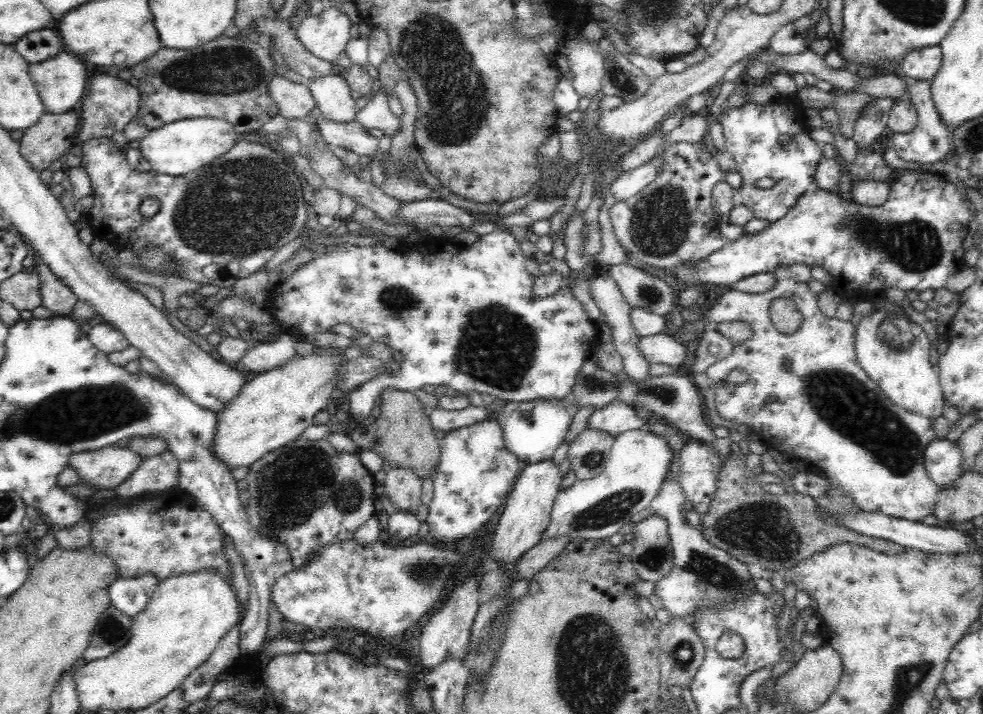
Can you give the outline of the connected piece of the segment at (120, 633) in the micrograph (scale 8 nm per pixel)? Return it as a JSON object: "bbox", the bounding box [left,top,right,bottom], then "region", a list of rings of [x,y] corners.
{"bbox":[83,606,133,662],"region":[[[108,606],[98,618],[83,658],[90,662],[116,653],[130,639],[133,624],[133,617],[124,614],[115,606]]]}

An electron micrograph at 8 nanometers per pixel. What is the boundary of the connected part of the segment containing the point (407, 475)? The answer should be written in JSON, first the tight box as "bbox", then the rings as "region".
{"bbox":[383,467,423,513],"region":[[[408,467],[387,468],[383,483],[384,492],[394,503],[396,509],[406,509],[412,513],[420,512],[423,479]]]}

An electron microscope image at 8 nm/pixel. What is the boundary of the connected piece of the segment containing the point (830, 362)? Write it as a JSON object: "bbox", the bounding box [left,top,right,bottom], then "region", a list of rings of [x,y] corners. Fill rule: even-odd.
{"bbox":[705,265,939,523],"region":[[[780,265],[779,267],[773,268],[771,273],[773,274],[773,279],[775,281],[773,282],[771,289],[756,294],[746,294],[732,288],[731,290],[726,291],[721,299],[718,297],[719,301],[715,304],[713,309],[706,311],[706,314],[713,324],[740,320],[742,322],[747,322],[750,327],[752,327],[752,338],[750,338],[750,340],[746,340],[746,342],[742,342],[742,344],[734,345],[732,354],[720,358],[720,360],[716,361],[712,366],[709,366],[705,370],[706,374],[714,380],[718,387],[715,403],[720,418],[722,420],[730,420],[736,422],[736,424],[742,425],[742,427],[749,429],[754,434],[761,436],[768,447],[776,447],[777,449],[782,450],[783,456],[788,464],[800,464],[804,470],[811,470],[819,476],[826,478],[828,482],[834,482],[836,485],[840,485],[844,493],[850,494],[854,497],[856,505],[858,505],[862,511],[883,514],[890,518],[896,517],[900,520],[907,520],[908,522],[922,523],[926,516],[934,515],[934,508],[936,508],[936,504],[938,504],[938,501],[936,500],[938,500],[939,487],[927,475],[924,460],[924,451],[928,448],[928,444],[937,439],[936,429],[934,429],[932,419],[918,413],[910,412],[909,410],[894,404],[888,397],[886,397],[886,395],[884,395],[884,393],[882,393],[882,390],[878,388],[876,383],[872,382],[872,379],[857,363],[853,343],[853,330],[855,329],[853,321],[842,321],[824,316],[818,306],[818,295],[810,289],[810,285],[808,285],[807,282],[800,282],[794,279],[792,275],[788,274],[787,268],[788,266],[786,265]],[[777,298],[792,299],[798,312],[803,316],[803,322],[794,334],[780,334],[772,324],[771,318],[769,317],[769,306],[771,305],[771,302]],[[734,368],[742,368],[744,372],[748,373],[748,379],[745,384],[726,384],[723,378],[731,370],[734,370]]]}

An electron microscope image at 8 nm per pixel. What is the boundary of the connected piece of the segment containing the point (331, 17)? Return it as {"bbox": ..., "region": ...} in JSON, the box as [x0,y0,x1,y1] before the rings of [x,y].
{"bbox":[296,6,350,63],"region":[[[334,6],[302,20],[296,31],[298,42],[312,56],[334,63],[350,40],[349,18]]]}

